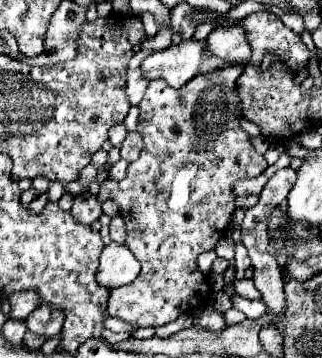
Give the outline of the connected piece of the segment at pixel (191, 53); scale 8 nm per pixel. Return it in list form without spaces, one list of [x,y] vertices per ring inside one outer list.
[[[185,39],[179,45],[169,45],[163,51],[151,53],[143,59],[140,69],[147,81],[163,79],[167,85],[177,89],[191,81],[195,75],[211,73],[227,65],[231,65],[231,61],[207,53],[205,41]]]

